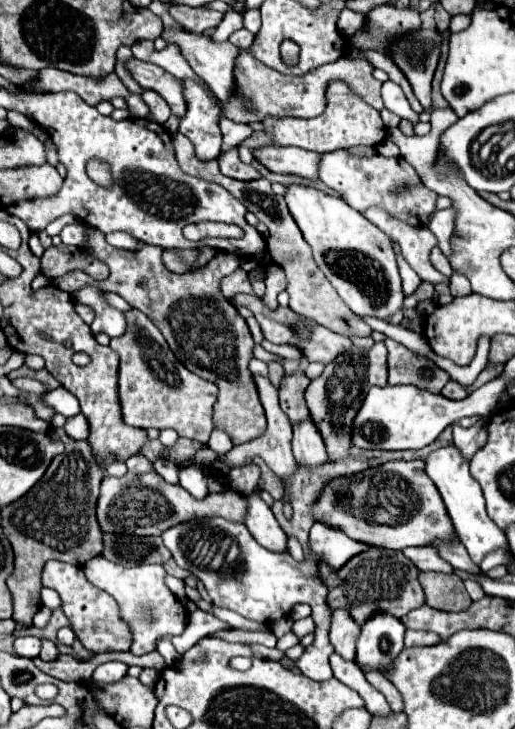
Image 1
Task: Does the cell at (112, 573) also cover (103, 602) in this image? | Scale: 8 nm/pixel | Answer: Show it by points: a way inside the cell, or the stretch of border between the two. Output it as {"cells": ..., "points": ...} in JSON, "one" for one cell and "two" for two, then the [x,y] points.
{"cells":"two","points":[[82,568],[89,583],[109,593],[117,602],[122,620],[131,623],[132,643],[130,651]]}

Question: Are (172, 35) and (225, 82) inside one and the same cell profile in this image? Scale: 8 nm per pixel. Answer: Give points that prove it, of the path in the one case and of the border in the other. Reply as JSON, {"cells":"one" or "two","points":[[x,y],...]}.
{"cells":"one","points":[[215,69]]}

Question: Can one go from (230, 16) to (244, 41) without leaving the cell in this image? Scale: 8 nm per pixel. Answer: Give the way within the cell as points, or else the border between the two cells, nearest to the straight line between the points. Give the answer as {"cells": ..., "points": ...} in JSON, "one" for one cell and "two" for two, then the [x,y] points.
{"cells":"two","points":[[229,40],[229,37],[233,33],[235,33],[235,31],[238,31],[239,29],[243,28]]}

